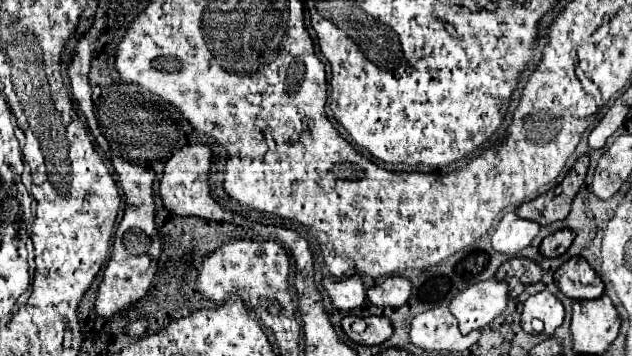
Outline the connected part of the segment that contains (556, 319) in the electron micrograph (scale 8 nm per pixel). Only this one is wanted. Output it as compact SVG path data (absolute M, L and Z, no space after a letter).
M541 291L527 299L521 325L527 333L551 335L563 323L563 317L565 317L563 303L555 295Z

